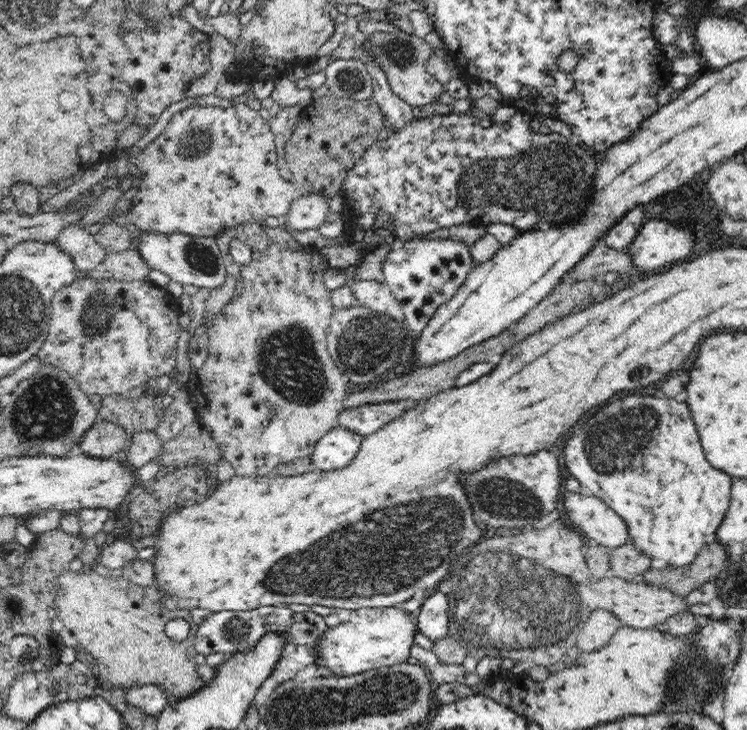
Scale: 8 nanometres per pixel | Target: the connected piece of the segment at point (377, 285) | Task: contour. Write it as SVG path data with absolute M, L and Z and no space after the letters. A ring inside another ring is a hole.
M350 281L348 284L354 291L358 306L372 308L374 312L386 314L394 319L404 316L401 305L385 281Z

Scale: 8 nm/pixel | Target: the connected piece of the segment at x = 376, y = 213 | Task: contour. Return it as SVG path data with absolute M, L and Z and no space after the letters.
M516 110L514 116L506 122L494 123L490 127L482 127L477 118L469 116L467 113L434 114L423 119L416 118L406 124L400 132L389 135L385 141L376 141L371 144L358 159L358 162L350 168L345 180L347 208L352 208L354 212L359 212L355 217L347 220L346 235L350 244L347 246L324 247L320 250L322 259L326 261L326 266L344 269L350 265L357 265L364 262L364 254L371 248L388 243L398 245L412 239L418 239L421 233L434 232L442 228L446 230L450 226L472 224L474 227L485 226L492 223L504 223L514 226L520 232L544 230L553 222L556 229L566 227L567 224L576 224L584 212L588 211L590 204L594 202L595 179L599 170L600 162L597 161L591 152L575 136L567 138L558 133L542 134L534 131L530 126L531 115L523 110Z

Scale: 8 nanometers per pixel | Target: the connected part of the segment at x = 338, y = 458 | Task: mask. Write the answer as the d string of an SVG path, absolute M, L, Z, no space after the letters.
M332 427L314 446L311 469L316 471L338 470L348 466L361 446L363 436L350 430Z

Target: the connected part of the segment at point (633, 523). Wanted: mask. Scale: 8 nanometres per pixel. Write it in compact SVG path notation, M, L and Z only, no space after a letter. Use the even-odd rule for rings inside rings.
M630 394L630 396L624 396L624 398L618 398L598 410L594 410L590 416L586 418L578 418L578 422L570 428L570 434L568 434L568 442L562 446L562 462L566 462L565 474L570 474L578 480L580 486L584 491L602 498L606 504L624 522L626 522L626 530L629 540L632 540L632 544L636 548L640 548L644 554L651 560L664 560L668 566L683 567L689 565L698 554L699 550L702 550L708 536L715 534L716 529L720 526L728 507L730 506L730 476L720 472L720 470L714 470L706 458L704 458L704 450L700 446L700 440L698 440L698 432L694 428L694 422L690 418L690 412L688 412L688 406L682 404L682 402L676 402L674 398L652 398L652 396L636 396L636 394ZM616 478L622 478L622 486L616 486Z

